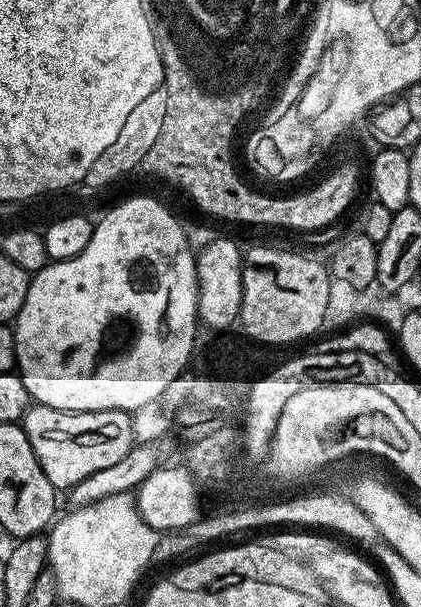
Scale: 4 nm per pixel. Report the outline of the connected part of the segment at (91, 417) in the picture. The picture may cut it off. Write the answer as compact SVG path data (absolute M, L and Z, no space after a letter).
M35 404L22 416L21 425L35 450L43 474L47 474L57 490L70 490L89 475L118 464L125 454L125 444L132 437L132 421L128 413L117 409L65 412L45 404Z

